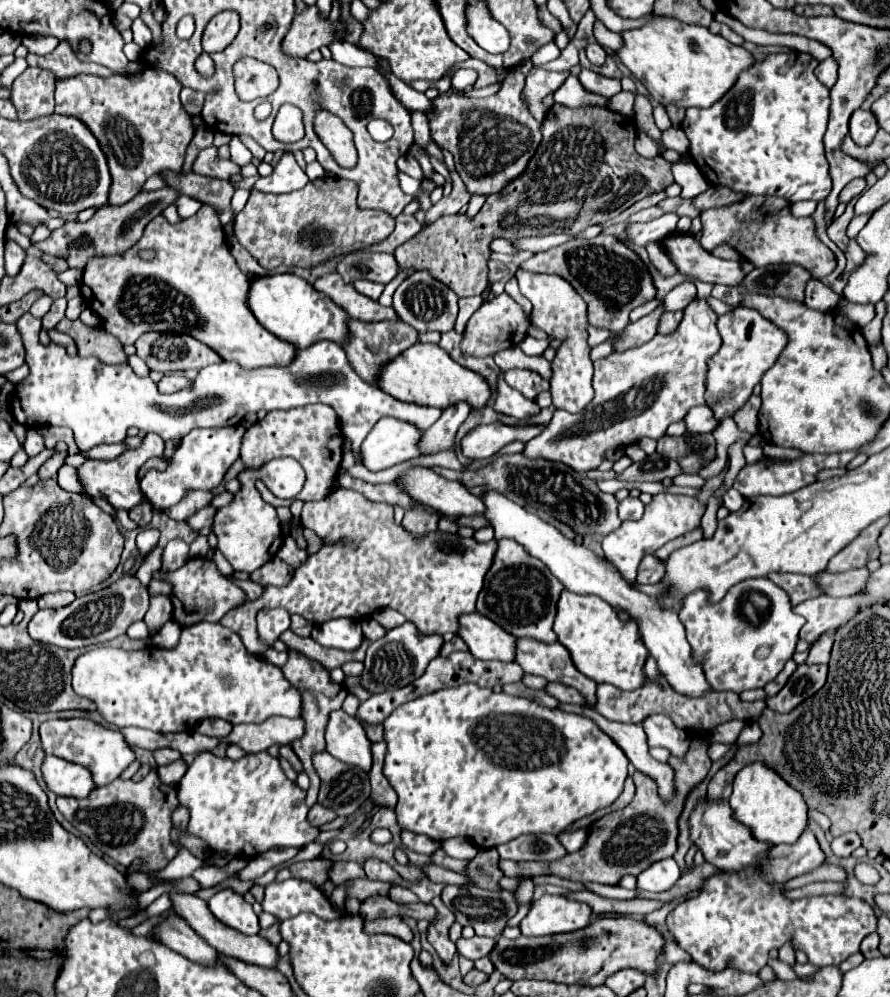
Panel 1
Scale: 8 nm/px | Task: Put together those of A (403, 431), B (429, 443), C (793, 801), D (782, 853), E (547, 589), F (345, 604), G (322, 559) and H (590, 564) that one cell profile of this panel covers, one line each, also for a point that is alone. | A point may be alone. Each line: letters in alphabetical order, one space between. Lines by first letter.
A
B
C
D
E
F G
H

